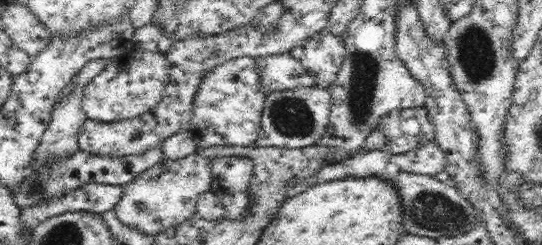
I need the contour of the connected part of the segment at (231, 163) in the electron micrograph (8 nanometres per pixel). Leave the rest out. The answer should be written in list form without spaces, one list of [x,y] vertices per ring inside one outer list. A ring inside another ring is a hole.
[[[245,155],[215,156],[211,164],[210,191],[222,202],[224,210],[243,216],[248,203],[246,190],[252,184],[253,159]]]

